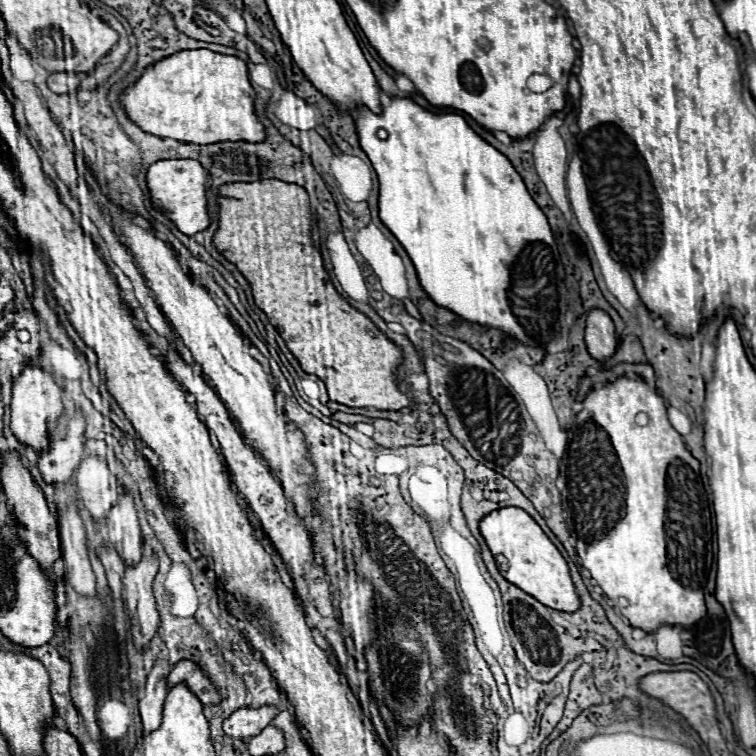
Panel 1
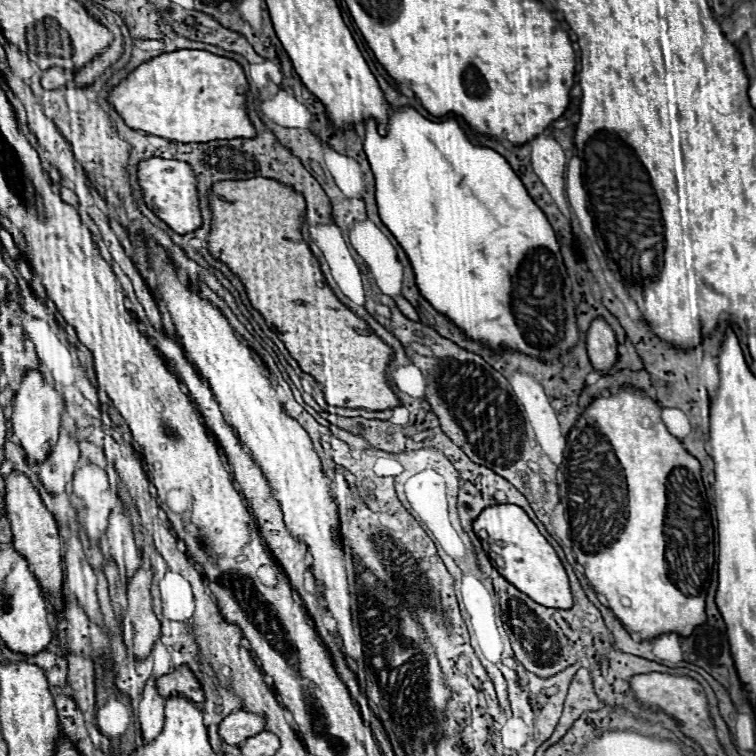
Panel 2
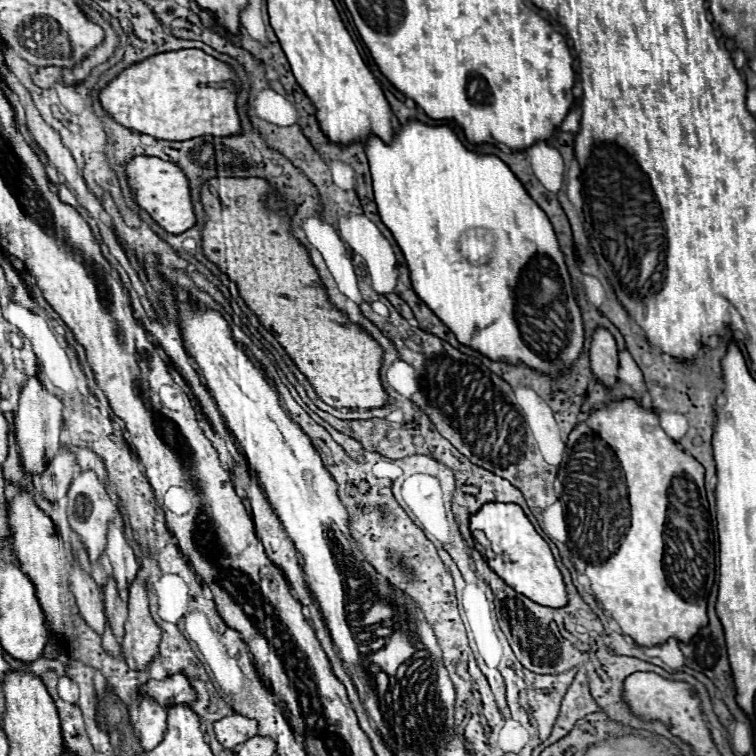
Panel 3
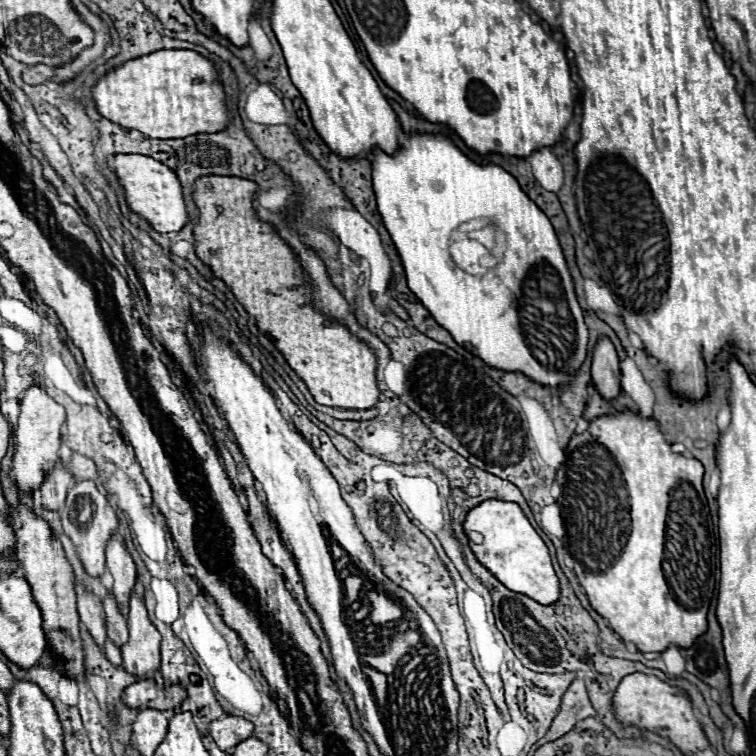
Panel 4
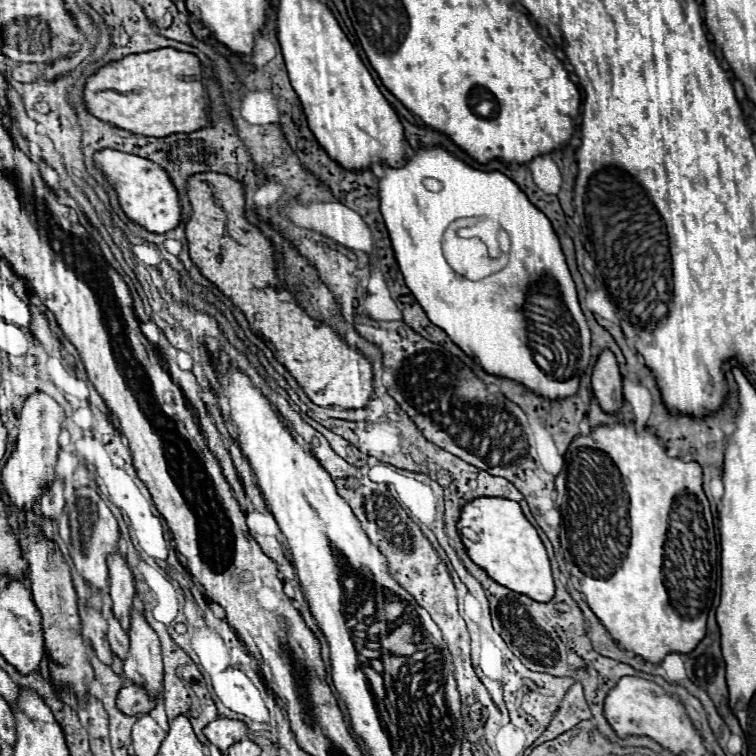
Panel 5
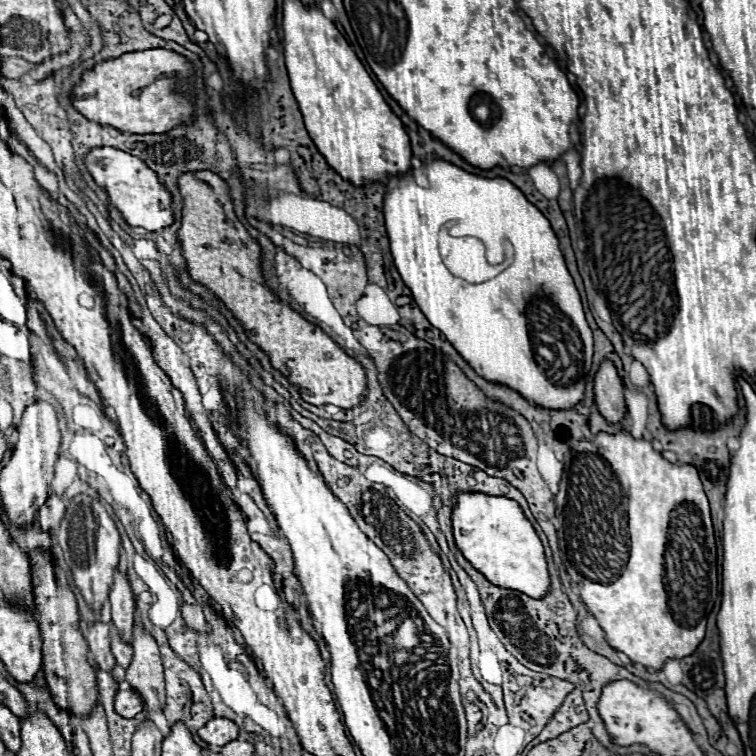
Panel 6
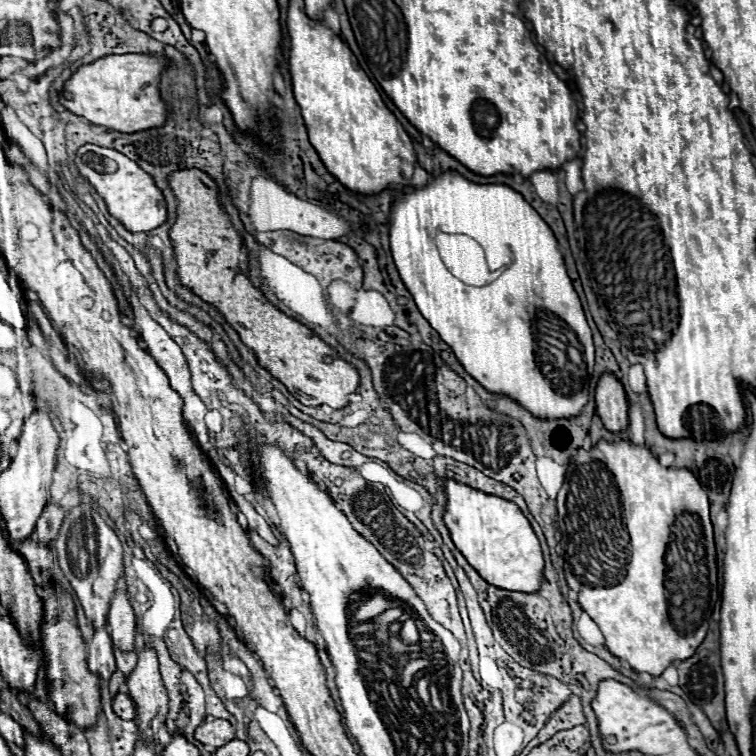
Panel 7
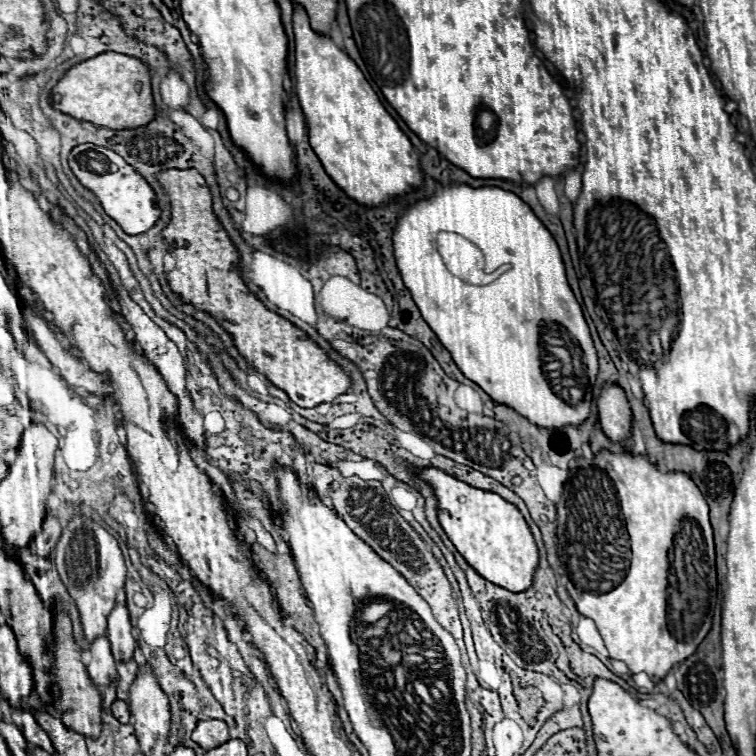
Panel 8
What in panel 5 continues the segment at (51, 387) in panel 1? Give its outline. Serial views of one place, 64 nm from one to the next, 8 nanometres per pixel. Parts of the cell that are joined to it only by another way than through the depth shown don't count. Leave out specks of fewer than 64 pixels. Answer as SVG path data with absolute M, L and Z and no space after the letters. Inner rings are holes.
M34 392L24 400L18 416L18 438L12 456L2 470L2 484L18 510L32 510L34 502L42 496L42 490L54 480L54 468L58 460L58 436L64 422L64 410L44 392Z

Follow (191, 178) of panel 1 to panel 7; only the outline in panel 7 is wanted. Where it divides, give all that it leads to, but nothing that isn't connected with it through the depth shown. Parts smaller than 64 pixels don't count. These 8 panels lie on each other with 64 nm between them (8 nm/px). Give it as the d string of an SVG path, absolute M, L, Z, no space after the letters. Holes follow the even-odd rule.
M84 144L82 148L78 148L74 162L80 174L86 176L96 192L106 200L108 212L116 216L130 232L148 232L168 220L164 194L158 190L150 174L146 174L146 170L142 170L132 158L118 154L114 148Z

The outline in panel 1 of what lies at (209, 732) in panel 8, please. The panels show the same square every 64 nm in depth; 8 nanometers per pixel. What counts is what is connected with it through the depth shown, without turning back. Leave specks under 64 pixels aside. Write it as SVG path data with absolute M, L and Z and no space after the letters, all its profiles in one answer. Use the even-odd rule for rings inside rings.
M272 704L260 706L260 708L238 708L226 722L224 732L230 738L242 738L248 740L254 734L260 734L272 718L278 714L278 708Z

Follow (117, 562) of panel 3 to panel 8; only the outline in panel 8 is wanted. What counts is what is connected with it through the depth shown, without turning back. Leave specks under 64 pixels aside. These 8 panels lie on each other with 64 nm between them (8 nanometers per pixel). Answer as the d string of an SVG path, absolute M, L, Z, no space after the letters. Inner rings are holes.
M116 602L114 610L108 616L108 640L112 644L112 654L116 660L130 660L136 648L132 636L132 622L126 602Z

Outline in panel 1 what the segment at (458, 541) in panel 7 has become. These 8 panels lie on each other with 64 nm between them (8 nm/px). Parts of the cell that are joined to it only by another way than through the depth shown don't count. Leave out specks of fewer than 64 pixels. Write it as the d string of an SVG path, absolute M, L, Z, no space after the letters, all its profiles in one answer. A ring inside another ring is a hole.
M500 508L490 512L480 522L480 532L486 538L490 552L494 554L502 576L534 596L544 606L550 606L560 612L576 612L582 602L576 594L570 570L560 550L550 542L542 528L520 508Z

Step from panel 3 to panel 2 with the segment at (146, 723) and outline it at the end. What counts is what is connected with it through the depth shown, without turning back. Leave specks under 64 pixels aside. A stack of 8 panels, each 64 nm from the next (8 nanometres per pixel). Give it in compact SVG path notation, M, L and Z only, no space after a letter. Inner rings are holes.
M150 676L150 682L146 682L142 700L138 704L138 720L144 742L152 742L164 728L164 696L158 694L156 680L158 676Z

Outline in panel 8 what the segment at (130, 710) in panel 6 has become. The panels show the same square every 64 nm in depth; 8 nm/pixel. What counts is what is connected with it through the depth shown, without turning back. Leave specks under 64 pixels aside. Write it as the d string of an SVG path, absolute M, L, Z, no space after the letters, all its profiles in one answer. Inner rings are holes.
M116 700L116 702L112 704L112 714L114 714L114 718L118 718L120 722L128 724L128 722L130 722L130 710L128 710L128 702L124 702L124 700Z

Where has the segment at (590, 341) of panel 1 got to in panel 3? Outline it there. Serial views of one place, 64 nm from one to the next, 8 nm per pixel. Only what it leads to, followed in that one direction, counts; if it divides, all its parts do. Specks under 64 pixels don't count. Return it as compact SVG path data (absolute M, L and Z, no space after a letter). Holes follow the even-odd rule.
M596 328L590 342L590 362L594 376L606 386L614 386L618 376L618 350L614 336L606 328Z

